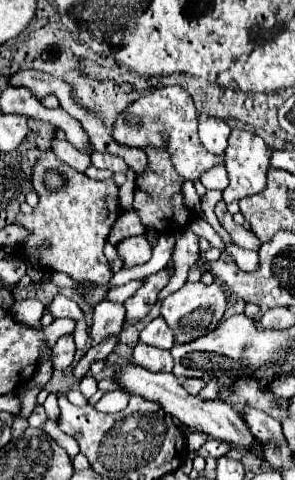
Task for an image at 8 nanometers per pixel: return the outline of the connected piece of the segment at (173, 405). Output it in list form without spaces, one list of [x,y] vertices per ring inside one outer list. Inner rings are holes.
[[[126,364],[126,366],[120,366],[118,372],[122,374],[120,378],[120,388],[126,388],[130,394],[140,394],[144,396],[146,400],[156,400],[162,404],[162,408],[172,414],[174,418],[178,418],[182,424],[186,426],[194,426],[198,428],[200,432],[216,438],[216,440],[222,440],[226,442],[228,446],[232,448],[238,448],[238,450],[244,450],[244,452],[252,452],[252,446],[256,444],[256,438],[254,434],[250,432],[248,424],[242,420],[242,416],[228,404],[224,404],[222,400],[212,400],[212,402],[204,402],[200,400],[198,396],[192,396],[188,394],[182,384],[178,382],[178,378],[174,374],[154,374],[154,372],[148,372],[144,368],[134,368],[132,364]]]

